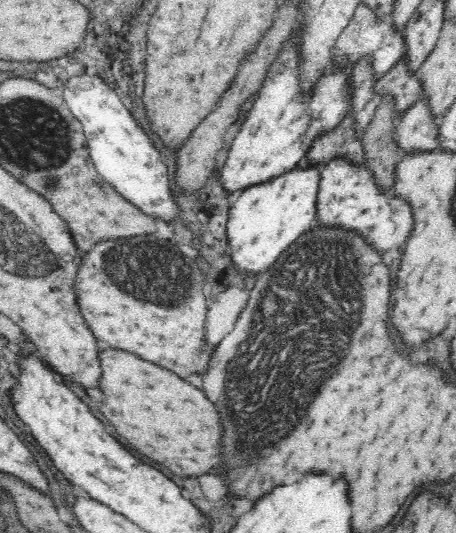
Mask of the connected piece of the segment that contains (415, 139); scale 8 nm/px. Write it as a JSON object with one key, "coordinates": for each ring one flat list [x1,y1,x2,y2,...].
{"coordinates":[[424,95,412,103,402,115,396,127,396,143,400,143,402,153,416,149,440,149,440,117,434,117,430,109,430,99]]}

